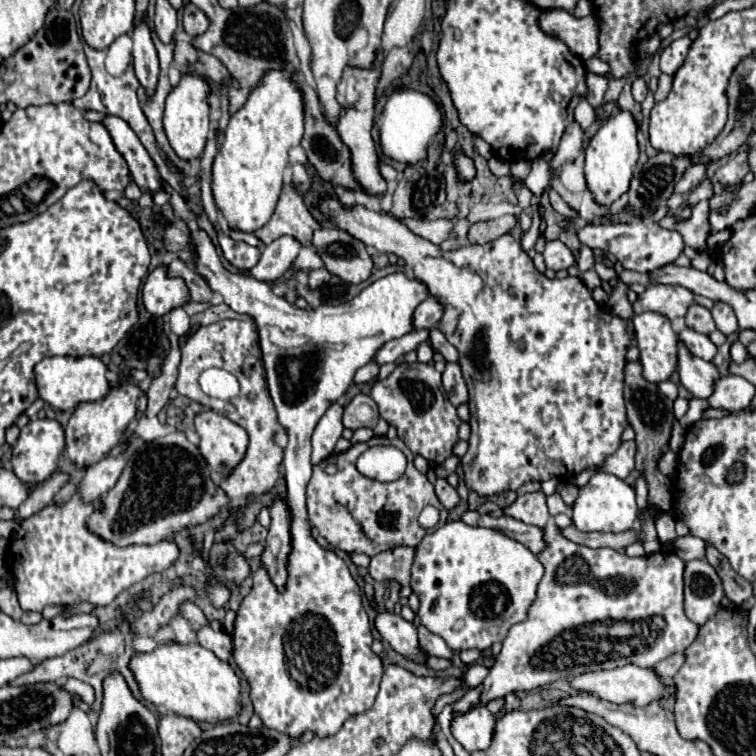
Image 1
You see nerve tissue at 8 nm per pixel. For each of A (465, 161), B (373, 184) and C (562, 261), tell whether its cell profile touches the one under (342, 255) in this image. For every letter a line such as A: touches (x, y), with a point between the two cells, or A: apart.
A: apart
B: apart
C: apart

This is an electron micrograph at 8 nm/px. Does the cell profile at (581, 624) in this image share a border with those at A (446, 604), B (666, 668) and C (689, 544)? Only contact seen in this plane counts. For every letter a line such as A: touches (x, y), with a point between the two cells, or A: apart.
A: touches (532, 601)
B: touches (667, 657)
C: touches (675, 553)

